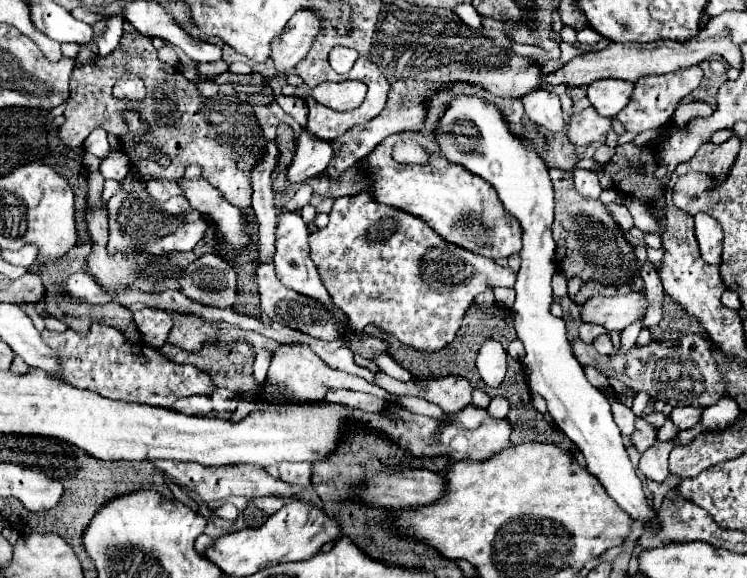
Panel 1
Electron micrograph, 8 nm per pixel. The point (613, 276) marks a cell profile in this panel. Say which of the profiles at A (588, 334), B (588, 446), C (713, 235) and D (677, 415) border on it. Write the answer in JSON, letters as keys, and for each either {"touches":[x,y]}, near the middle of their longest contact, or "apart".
{"A":"apart","B":{"touches":[553,218]},"C":"apart","D":"apart"}

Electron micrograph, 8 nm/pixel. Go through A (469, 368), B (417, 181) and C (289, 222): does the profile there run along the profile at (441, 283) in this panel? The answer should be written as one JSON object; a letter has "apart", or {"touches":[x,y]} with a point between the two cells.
{"A":{"touches":[423,349]},"B":{"touches":[429,225]},"C":{"touches":[323,282]}}

